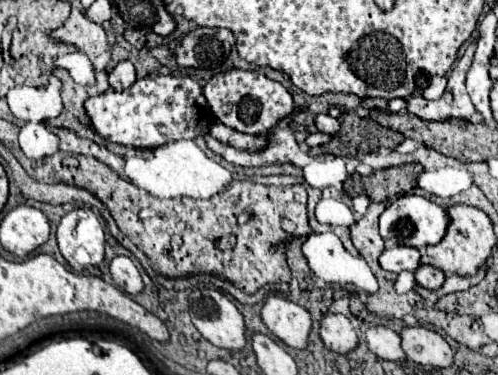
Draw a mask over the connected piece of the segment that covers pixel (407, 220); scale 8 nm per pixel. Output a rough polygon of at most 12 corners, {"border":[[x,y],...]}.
{"border":[[402,195],[380,215],[392,245],[440,243],[448,211],[426,197]]}

